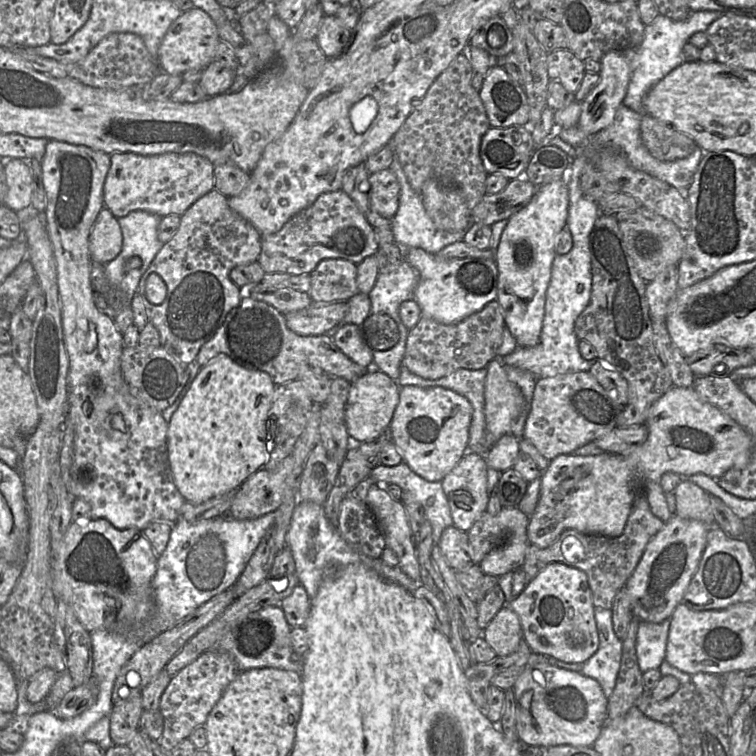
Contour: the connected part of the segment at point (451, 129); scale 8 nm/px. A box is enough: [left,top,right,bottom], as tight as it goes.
[390,49,491,211]

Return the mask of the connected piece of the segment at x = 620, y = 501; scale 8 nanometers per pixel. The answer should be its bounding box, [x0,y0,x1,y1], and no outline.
[529,387,751,548]

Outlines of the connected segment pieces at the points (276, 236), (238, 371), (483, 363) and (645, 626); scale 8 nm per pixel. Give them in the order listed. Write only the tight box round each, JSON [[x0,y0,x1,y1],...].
[[257,190,379,274],[167,354,276,503],[401,301,505,380],[636,619,670,673]]

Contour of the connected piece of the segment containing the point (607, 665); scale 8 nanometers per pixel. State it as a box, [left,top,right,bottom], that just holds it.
[580,607,623,700]

